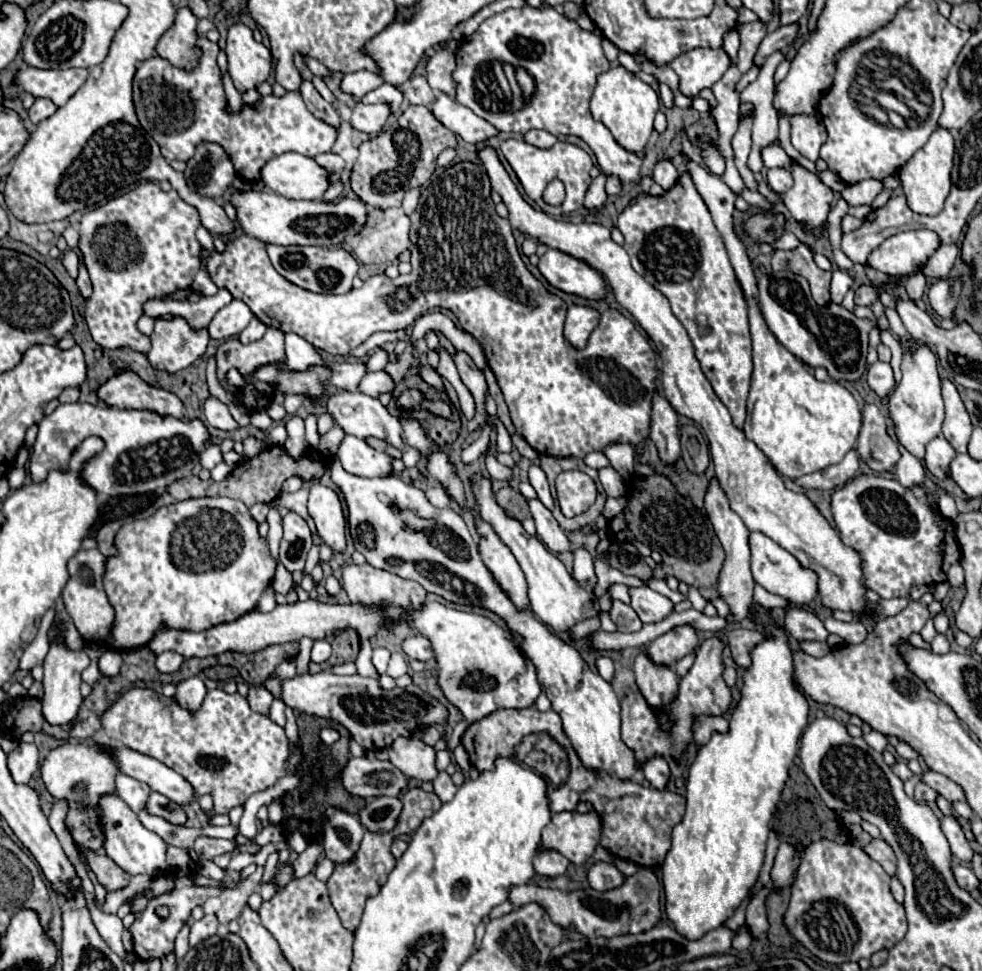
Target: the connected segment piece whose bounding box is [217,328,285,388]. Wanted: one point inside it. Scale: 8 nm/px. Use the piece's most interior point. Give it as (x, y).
(231, 354)

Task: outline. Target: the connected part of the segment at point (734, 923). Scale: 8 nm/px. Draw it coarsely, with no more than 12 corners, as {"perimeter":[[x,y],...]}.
{"perimeter":[[745,906],[741,908],[725,922],[727,928],[737,930],[741,924],[745,924]]}

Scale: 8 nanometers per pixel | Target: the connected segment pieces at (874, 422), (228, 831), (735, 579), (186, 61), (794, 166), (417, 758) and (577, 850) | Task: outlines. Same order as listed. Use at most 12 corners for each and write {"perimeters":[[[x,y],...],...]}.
{"perimeters":[[[865,404],[857,452],[875,472],[893,472],[897,442],[875,404]],[[145,810],[139,820],[167,844],[193,848],[197,836],[235,838],[233,826],[185,828],[161,820]],[[717,478],[705,492],[705,512],[727,554],[721,598],[733,620],[749,614],[755,580],[749,530],[729,508]],[[177,8],[173,26],[157,42],[157,56],[195,68],[199,18]],[[791,160],[783,202],[811,234],[821,234],[835,192]],[[397,738],[389,760],[409,778],[437,778],[435,748]],[[553,814],[543,846],[585,864],[601,838],[601,816]]]}

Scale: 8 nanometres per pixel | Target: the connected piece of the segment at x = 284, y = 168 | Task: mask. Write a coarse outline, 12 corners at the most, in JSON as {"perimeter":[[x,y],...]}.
{"perimeter":[[297,152],[261,170],[267,188],[293,200],[321,200],[329,170]]}

